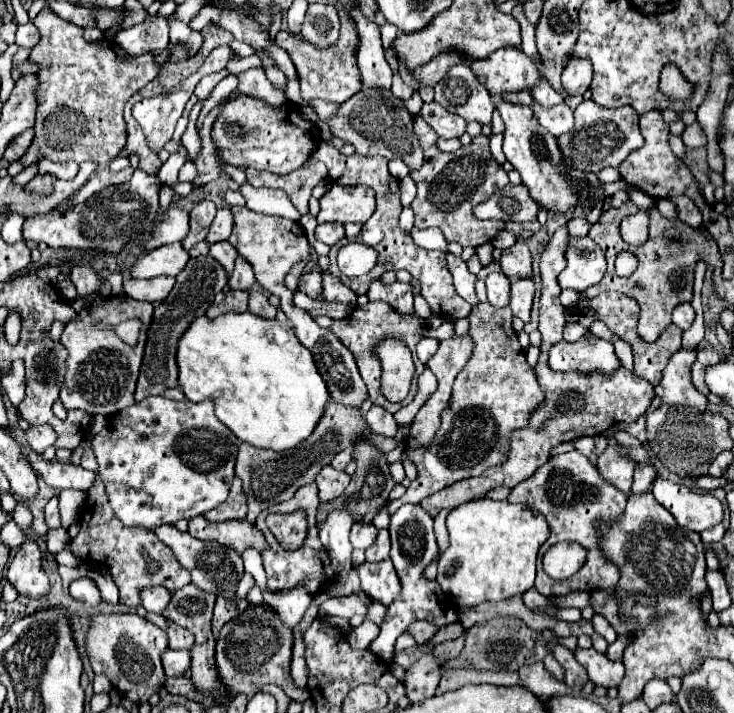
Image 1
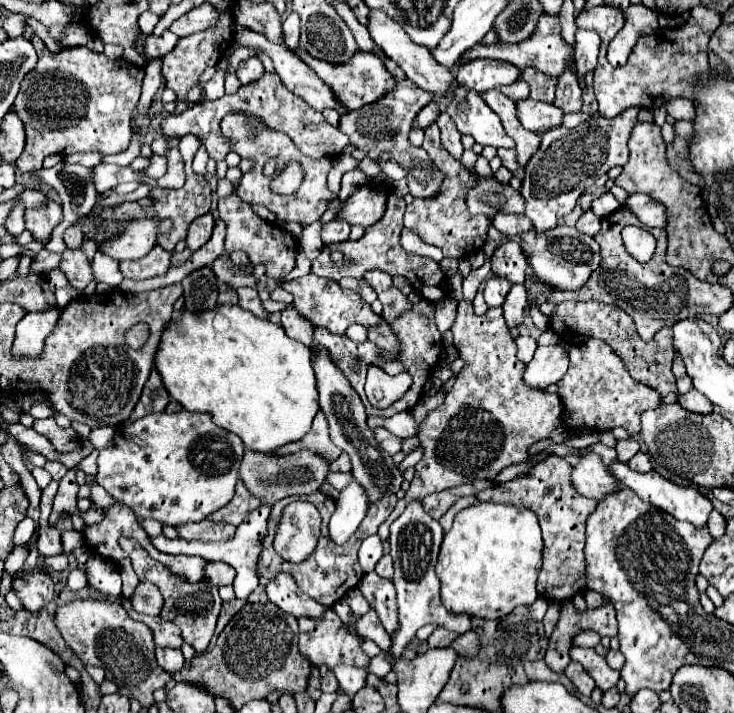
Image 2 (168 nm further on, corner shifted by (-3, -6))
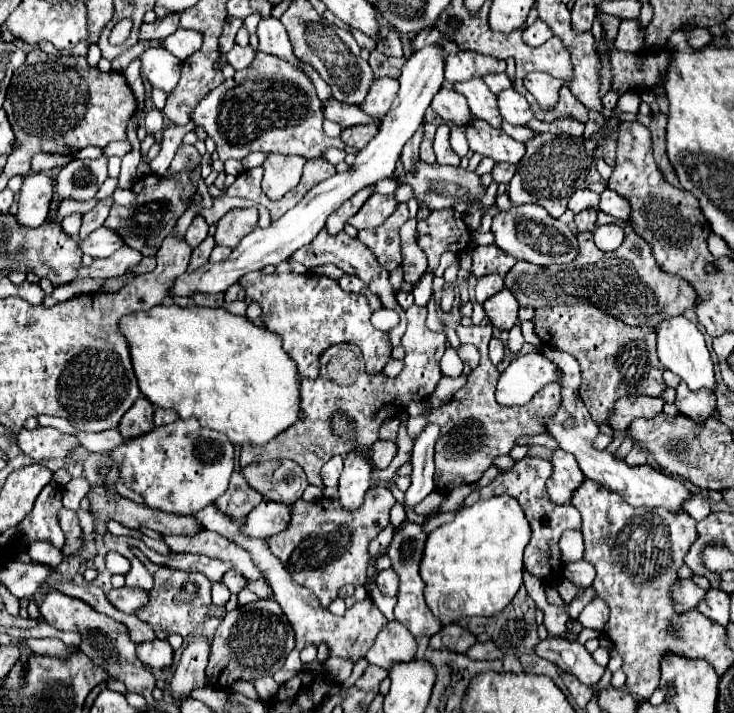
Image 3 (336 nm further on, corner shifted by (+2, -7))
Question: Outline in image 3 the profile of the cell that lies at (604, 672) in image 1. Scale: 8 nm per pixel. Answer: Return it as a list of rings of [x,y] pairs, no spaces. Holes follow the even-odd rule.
[[[558,637],[544,639],[536,645],[536,653],[556,663],[562,671],[576,675],[584,685],[590,687],[594,687],[604,675],[604,667],[600,667],[586,651],[586,647],[576,641],[566,641]]]

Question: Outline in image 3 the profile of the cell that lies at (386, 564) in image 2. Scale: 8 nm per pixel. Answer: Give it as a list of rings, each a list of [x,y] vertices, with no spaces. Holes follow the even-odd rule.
[[[392,569],[378,571],[376,583],[378,583],[378,589],[380,589],[384,595],[396,595],[396,593],[398,593],[398,577],[396,577],[396,573],[394,573]]]

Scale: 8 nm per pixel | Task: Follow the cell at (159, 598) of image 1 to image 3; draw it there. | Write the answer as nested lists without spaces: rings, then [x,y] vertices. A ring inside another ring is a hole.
[[[124,585],[120,589],[112,589],[108,593],[108,599],[116,609],[120,609],[124,613],[136,613],[138,607],[146,605],[146,599],[150,599],[150,593]]]

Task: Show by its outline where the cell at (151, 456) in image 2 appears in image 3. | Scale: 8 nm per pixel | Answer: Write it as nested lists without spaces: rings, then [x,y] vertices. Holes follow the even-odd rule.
[[[178,419],[146,435],[124,439],[110,451],[106,467],[118,467],[120,481],[142,495],[144,505],[164,513],[194,515],[226,493],[234,469],[234,445],[226,435],[206,429],[198,419]]]

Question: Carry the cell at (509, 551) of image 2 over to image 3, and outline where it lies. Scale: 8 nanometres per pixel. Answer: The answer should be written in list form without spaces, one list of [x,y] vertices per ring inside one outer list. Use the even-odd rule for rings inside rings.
[[[510,495],[476,501],[474,505],[458,511],[454,521],[444,523],[436,531],[432,531],[426,541],[420,573],[426,583],[426,591],[424,591],[426,603],[434,613],[434,617],[442,625],[450,625],[450,623],[458,623],[464,617],[474,617],[474,615],[490,617],[500,613],[510,603],[510,599],[514,599],[514,595],[524,583],[522,555],[528,541],[530,541],[530,523],[526,515],[522,515],[520,503]]]

